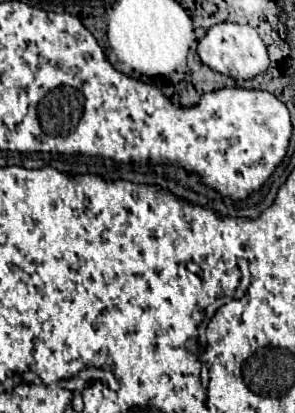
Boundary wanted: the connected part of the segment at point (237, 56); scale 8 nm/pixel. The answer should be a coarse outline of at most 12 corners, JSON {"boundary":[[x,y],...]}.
{"boundary":[[219,23],[199,41],[211,69],[251,79],[269,67],[249,25]]}

